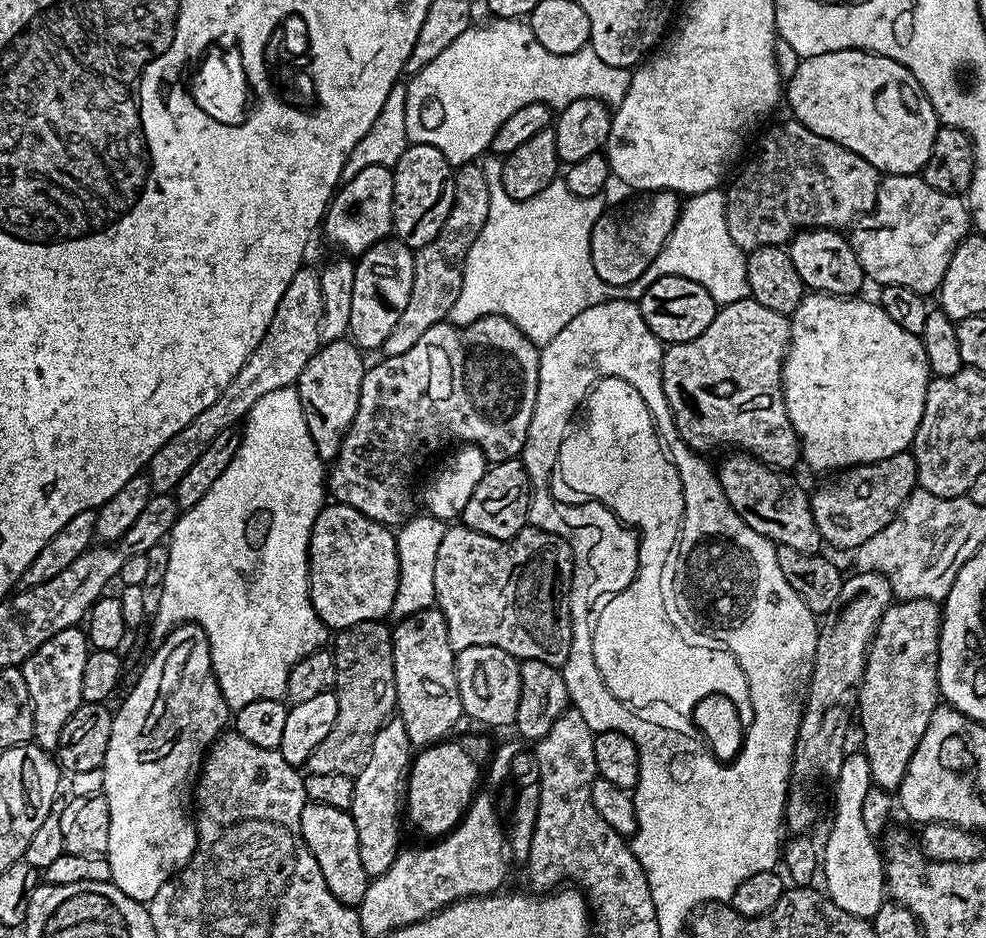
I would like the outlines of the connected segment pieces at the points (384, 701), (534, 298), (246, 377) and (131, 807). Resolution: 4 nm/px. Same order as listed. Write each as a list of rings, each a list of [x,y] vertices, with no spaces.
[[[378,620],[358,622],[335,633],[336,686],[338,718],[330,726],[330,734],[314,746],[306,765],[314,774],[346,774],[356,777],[366,766],[374,738],[387,720],[396,712],[396,683],[394,682],[394,650],[392,628]]]
[[[491,158],[483,161],[482,167],[488,174],[490,186],[490,214],[486,218],[486,226],[482,226],[482,234],[474,238],[474,246],[470,246],[470,254],[466,254],[462,290],[450,310],[448,320],[458,325],[472,324],[484,316],[501,316],[510,321],[515,328],[522,330],[532,343],[543,346],[575,318],[595,304],[601,304],[613,295],[610,284],[604,284],[598,274],[594,274],[594,262],[590,254],[590,234],[600,216],[605,215],[603,195],[590,198],[578,198],[570,194],[563,179],[557,178],[546,186],[534,198],[515,200],[506,194],[502,186],[503,159]]]
[[[302,266],[296,271],[294,278],[290,278],[290,286],[286,286],[286,294],[282,294],[282,302],[278,302],[278,310],[274,310],[274,318],[270,318],[270,326],[266,330],[262,342],[258,342],[258,346],[254,346],[254,354],[250,354],[250,358],[242,366],[242,370],[238,370],[238,374],[234,374],[230,386],[226,386],[226,390],[222,390],[222,394],[218,394],[218,398],[214,398],[211,406],[202,410],[202,414],[198,414],[198,418],[194,418],[194,422],[190,422],[190,426],[178,430],[178,434],[174,434],[174,438],[170,438],[170,442],[166,442],[166,446],[162,446],[158,450],[158,454],[154,454],[154,458],[150,458],[146,475],[153,493],[175,493],[178,482],[182,482],[182,477],[190,471],[190,466],[194,466],[194,462],[198,462],[198,458],[202,458],[202,454],[210,446],[210,442],[214,442],[214,438],[218,438],[218,434],[222,434],[222,430],[236,428],[239,420],[241,423],[247,417],[249,410],[255,408],[258,401],[266,398],[266,394],[283,388],[291,389],[295,385],[302,370],[306,370],[306,362],[310,362],[310,358],[322,345],[321,322],[322,290],[319,275],[315,271],[311,272],[308,266]]]
[[[179,624],[177,628],[163,640],[155,645],[156,653],[148,660],[148,665],[140,672],[140,677],[136,680],[136,685],[128,692],[128,697],[120,704],[120,709],[115,709],[112,718],[112,733],[110,734],[110,746],[106,746],[106,758],[104,759],[104,791],[102,795],[107,798],[110,806],[110,842],[106,858],[110,862],[112,871],[111,883],[126,894],[126,898],[134,898],[142,905],[147,905],[149,900],[162,890],[162,886],[167,880],[171,880],[177,872],[180,872],[190,862],[190,858],[196,849],[196,818],[193,812],[194,800],[190,793],[200,774],[200,766],[204,762],[204,757],[210,745],[216,741],[216,737],[221,735],[229,727],[230,709],[228,703],[224,701],[222,690],[216,681],[216,675],[212,669],[212,655],[208,639],[202,629],[196,624]]]

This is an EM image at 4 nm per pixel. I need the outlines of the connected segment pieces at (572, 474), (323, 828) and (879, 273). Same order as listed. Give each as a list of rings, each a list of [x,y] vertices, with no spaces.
[[[605,376],[605,381],[592,396],[591,419],[587,427],[580,436],[568,440],[559,455],[559,469],[564,472],[568,484],[607,500],[621,516],[631,520],[639,532],[640,553],[636,576],[623,596],[608,604],[596,630],[594,662],[600,664],[602,682],[606,682],[610,694],[614,694],[614,698],[623,704],[632,700],[628,706],[631,709],[636,704],[648,704],[648,700],[668,700],[668,704],[676,704],[676,708],[686,710],[693,709],[693,705],[710,694],[722,695],[730,702],[736,701],[743,720],[748,720],[748,716],[754,718],[754,706],[748,708],[750,686],[734,654],[724,656],[724,652],[712,652],[712,644],[696,644],[696,640],[688,640],[688,636],[680,632],[684,624],[680,624],[682,613],[678,611],[676,601],[676,549],[684,518],[682,484],[677,468],[673,466],[676,456],[672,456],[672,444],[658,436],[642,394],[625,379]]]
[[[305,803],[302,810],[302,838],[314,854],[314,862],[322,870],[322,878],[326,878],[326,886],[330,886],[330,894],[338,898],[338,902],[359,906],[364,901],[370,878],[366,870],[362,870],[362,857],[358,854],[358,830],[354,830],[351,811],[334,806]]]
[[[917,174],[914,176],[890,176],[885,175],[878,186],[878,198],[876,199],[876,206],[868,213],[867,216],[861,216],[855,224],[850,228],[850,239],[852,242],[852,249],[858,258],[858,262],[862,266],[865,277],[869,281],[872,280],[876,286],[883,286],[889,284],[890,286],[906,286],[910,290],[919,292],[921,294],[935,293],[940,287],[942,278],[946,274],[946,266],[950,266],[950,258],[954,258],[954,250],[964,239],[970,234],[970,213],[968,205],[959,196],[951,196],[950,194],[942,194],[942,190],[934,190],[934,186],[930,186],[923,175]]]

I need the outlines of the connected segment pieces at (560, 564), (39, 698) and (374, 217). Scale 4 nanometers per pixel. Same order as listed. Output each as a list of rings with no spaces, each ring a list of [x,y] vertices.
[[[456,522],[445,527],[442,542],[438,546],[438,559],[434,561],[434,590],[436,591],[435,607],[439,608],[441,614],[446,618],[446,630],[450,634],[450,646],[456,652],[466,650],[466,646],[498,646],[519,661],[537,660],[538,662],[546,662],[555,668],[563,669],[566,658],[570,654],[571,644],[571,611],[565,605],[564,597],[568,572],[573,565],[573,552],[567,542],[560,536],[547,533],[546,530],[526,526],[514,538],[499,540],[498,538],[490,538],[486,534],[478,534],[478,530],[470,530],[463,522]]]
[[[77,626],[58,630],[54,638],[42,642],[30,658],[26,658],[22,671],[26,678],[26,690],[30,690],[30,702],[34,710],[35,743],[45,750],[54,750],[58,746],[58,738],[62,734],[62,726],[70,722],[74,710],[84,703],[82,698],[82,673],[86,667],[86,658],[90,645],[85,629]]]
[[[386,165],[368,166],[355,174],[354,178],[341,183],[338,191],[328,205],[328,211],[322,221],[322,233],[336,248],[341,248],[341,253],[349,257],[358,258],[370,246],[374,246],[380,240],[387,240],[393,235],[392,231],[392,207],[394,206],[394,178],[392,168]]]

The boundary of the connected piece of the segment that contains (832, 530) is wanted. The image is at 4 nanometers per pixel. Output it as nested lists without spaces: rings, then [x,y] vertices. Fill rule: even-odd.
[[[911,451],[890,454],[890,458],[875,460],[869,464],[857,464],[854,468],[845,468],[835,477],[833,484],[824,484],[815,493],[811,493],[812,513],[814,522],[820,531],[820,539],[825,545],[832,548],[849,548],[855,550],[860,548],[878,530],[890,526],[890,522],[898,514],[898,510],[908,501],[910,494],[915,492],[918,485],[918,466],[914,462]]]

